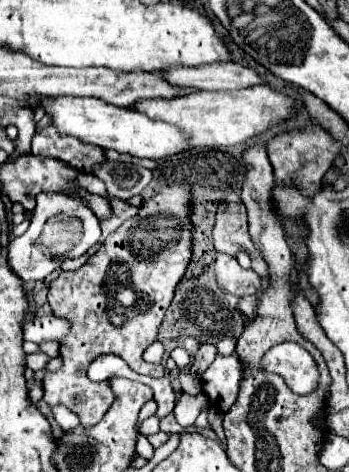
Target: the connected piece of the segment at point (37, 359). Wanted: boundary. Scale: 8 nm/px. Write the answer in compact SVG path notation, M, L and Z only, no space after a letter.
M27 354L27 366L29 366L33 372L45 368L45 364L47 364L49 360L51 360L51 358L49 358L47 354Z

